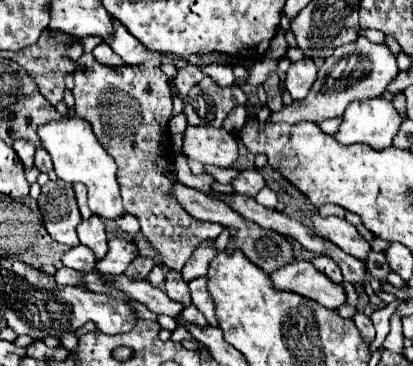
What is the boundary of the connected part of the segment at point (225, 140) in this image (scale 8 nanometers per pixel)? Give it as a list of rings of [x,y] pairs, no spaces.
[[[187,127],[183,133],[183,155],[203,165],[231,167],[237,161],[237,139],[223,127]]]

